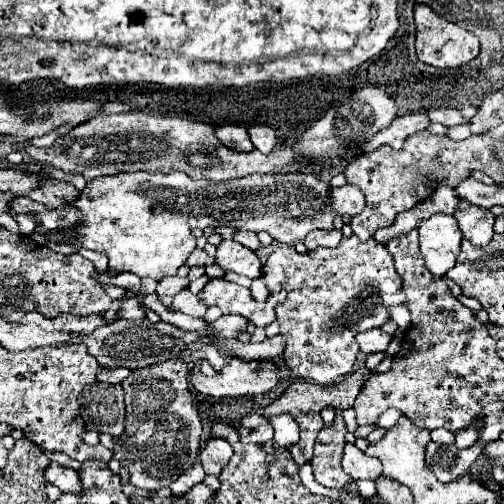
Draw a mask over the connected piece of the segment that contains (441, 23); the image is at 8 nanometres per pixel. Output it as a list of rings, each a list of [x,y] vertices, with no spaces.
[[[416,4],[414,20],[416,20],[416,54],[418,54],[420,62],[438,66],[438,68],[456,68],[478,56],[478,52],[480,52],[478,38],[472,32],[448,22],[446,18],[436,14],[430,6]]]

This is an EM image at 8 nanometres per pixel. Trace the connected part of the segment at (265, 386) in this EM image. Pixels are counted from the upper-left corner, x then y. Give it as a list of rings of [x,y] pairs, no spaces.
[[[232,358],[218,376],[206,378],[196,368],[192,370],[192,384],[198,392],[216,398],[258,396],[270,392],[280,382],[280,370],[274,362],[242,362]]]

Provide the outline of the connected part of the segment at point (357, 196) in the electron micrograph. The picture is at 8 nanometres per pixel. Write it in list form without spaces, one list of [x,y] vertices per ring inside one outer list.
[[[346,184],[342,188],[332,188],[332,196],[334,196],[334,208],[336,208],[338,216],[342,216],[342,214],[356,216],[366,206],[362,190],[354,184]]]

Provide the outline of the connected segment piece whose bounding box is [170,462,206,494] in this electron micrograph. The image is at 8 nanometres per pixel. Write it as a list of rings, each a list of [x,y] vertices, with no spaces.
[[[196,462],[196,464],[194,464],[190,470],[186,470],[176,482],[170,484],[170,490],[172,490],[172,494],[184,494],[184,492],[188,492],[194,484],[202,482],[204,476],[206,476],[206,474],[204,474],[204,470],[202,470],[202,464]]]

